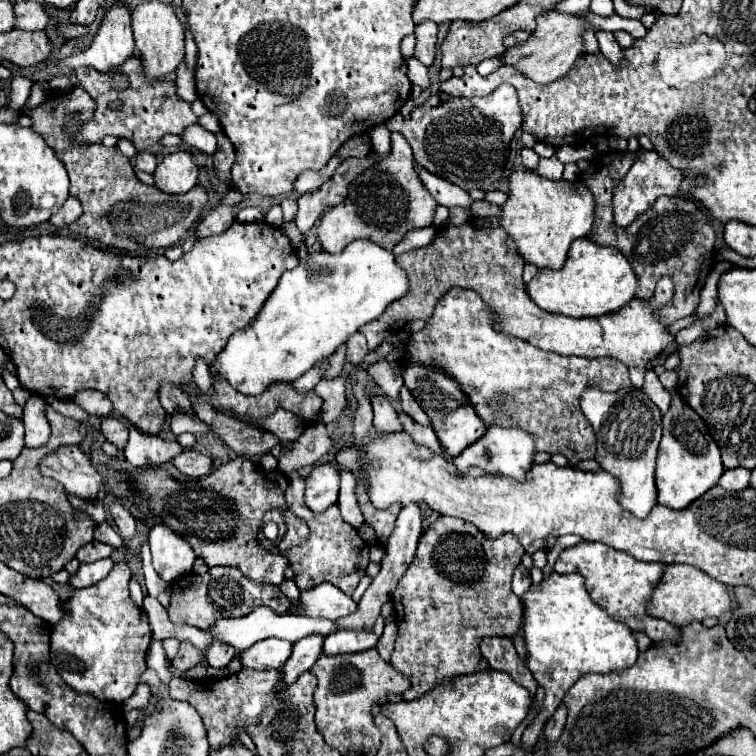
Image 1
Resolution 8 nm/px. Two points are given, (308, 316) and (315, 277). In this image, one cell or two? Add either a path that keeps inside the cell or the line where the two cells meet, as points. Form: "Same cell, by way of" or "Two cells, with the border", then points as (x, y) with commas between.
Same cell, by way of (304, 297)

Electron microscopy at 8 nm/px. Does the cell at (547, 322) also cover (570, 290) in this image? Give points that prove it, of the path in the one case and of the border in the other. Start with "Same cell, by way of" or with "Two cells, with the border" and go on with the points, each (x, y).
Two cells, with the border (526, 284), (528, 295), (530, 295), (531, 300), (539, 308), (545, 309), (550, 313), (575, 318), (601, 317), (602, 315), (615, 313), (635, 298)

